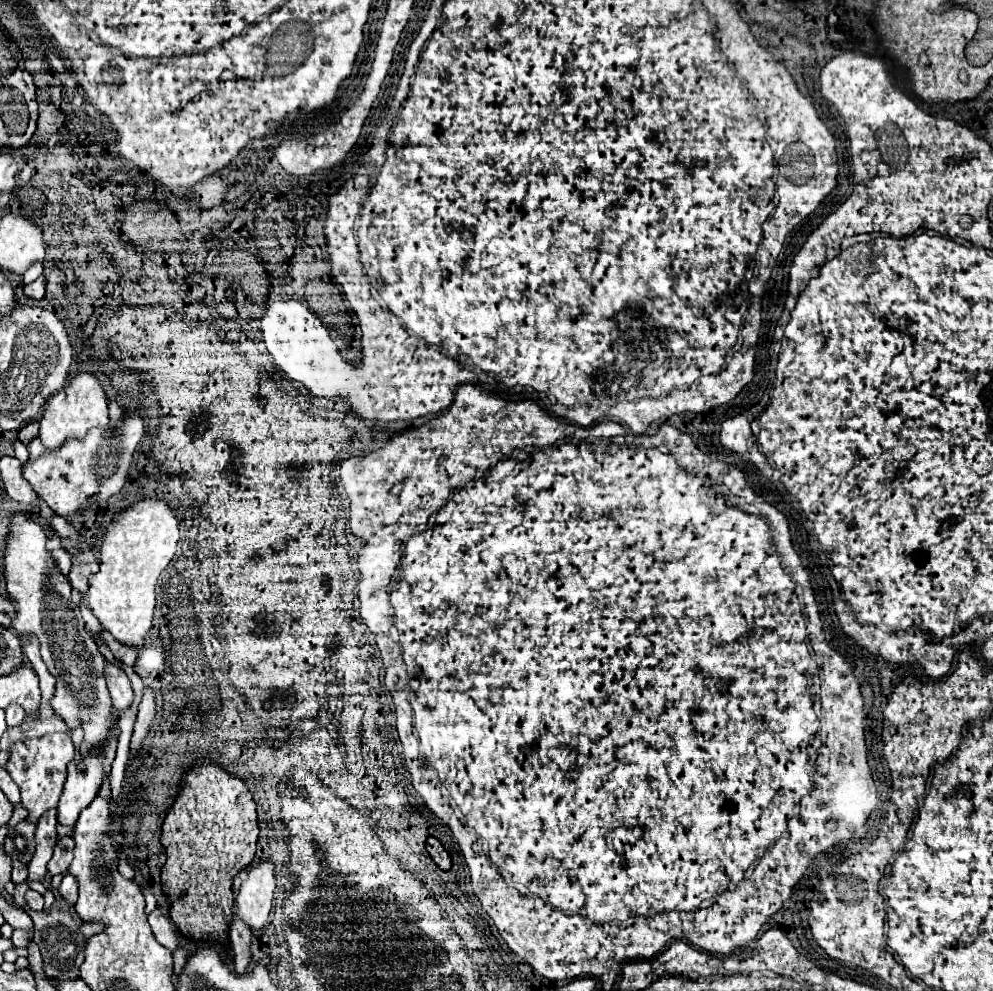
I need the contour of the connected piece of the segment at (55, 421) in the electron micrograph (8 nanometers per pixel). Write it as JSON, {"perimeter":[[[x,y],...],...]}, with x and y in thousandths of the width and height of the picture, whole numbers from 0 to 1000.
{"perimeter":[[[91,376],[77,378],[62,395],[52,399],[46,407],[42,425],[40,425],[40,437],[38,443],[42,445],[44,453],[56,455],[60,453],[68,443],[85,443],[87,437],[93,431],[109,431],[109,405],[105,401],[103,388],[95,382]]]}

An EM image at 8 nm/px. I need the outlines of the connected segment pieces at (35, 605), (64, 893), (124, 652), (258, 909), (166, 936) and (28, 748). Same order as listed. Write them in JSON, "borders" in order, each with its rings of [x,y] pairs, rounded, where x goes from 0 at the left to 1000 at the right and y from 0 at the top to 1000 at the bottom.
{"borders":[[[[12,518],[10,520],[10,530],[8,530],[8,542],[6,542],[6,558],[4,558],[4,584],[6,584],[6,596],[14,610],[18,613],[14,623],[12,623],[12,635],[18,637],[22,643],[30,645],[36,643],[40,647],[40,659],[42,665],[56,685],[56,695],[54,703],[50,705],[50,711],[54,719],[58,719],[64,730],[68,732],[70,738],[77,734],[85,736],[85,748],[81,750],[81,762],[83,766],[89,766],[95,756],[103,756],[111,750],[111,746],[119,744],[117,734],[119,734],[119,717],[113,711],[109,693],[107,693],[107,663],[101,659],[97,647],[87,639],[85,625],[81,621],[81,615],[73,608],[73,590],[66,584],[66,580],[58,574],[54,568],[52,558],[46,554],[46,546],[50,544],[50,538],[40,532],[36,526],[32,526],[26,518]]],[[[66,881],[64,887],[62,887],[62,891],[60,891],[60,895],[58,895],[58,901],[60,901],[60,905],[64,909],[68,909],[68,911],[75,913],[77,907],[79,907],[79,891],[77,891],[77,887]]],[[[103,637],[103,643],[105,643],[107,651],[111,653],[113,661],[115,661],[119,667],[123,667],[123,669],[127,669],[127,671],[135,671],[135,667],[137,667],[137,657],[135,657],[133,653],[127,653],[127,651],[119,649],[109,637]]],[[[274,871],[254,873],[242,899],[238,905],[240,911],[240,925],[258,939],[264,939],[276,905],[276,877]]],[[[159,915],[157,919],[153,919],[149,923],[149,931],[157,943],[157,948],[171,960],[177,958],[179,954],[179,937],[175,935],[175,931],[171,929],[169,923],[165,923],[165,919]]],[[[48,740],[44,744],[24,746],[18,748],[10,756],[10,766],[6,770],[6,778],[10,780],[12,788],[18,790],[20,802],[22,802],[22,814],[28,816],[26,830],[38,832],[40,824],[54,816],[58,810],[58,804],[62,800],[64,788],[66,788],[66,772],[75,766],[75,750],[68,740]]]]}

